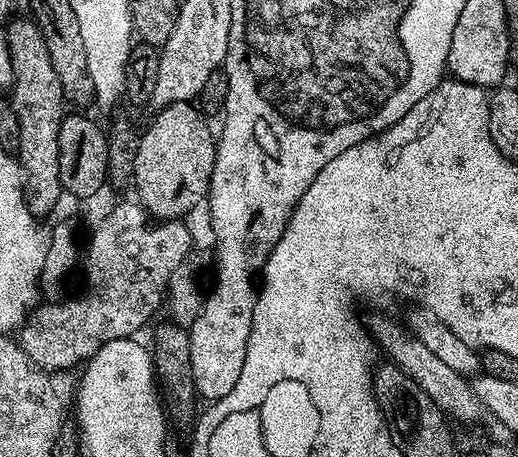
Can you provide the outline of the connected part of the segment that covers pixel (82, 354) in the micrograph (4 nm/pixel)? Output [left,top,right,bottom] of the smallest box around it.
[20,200,193,370]

